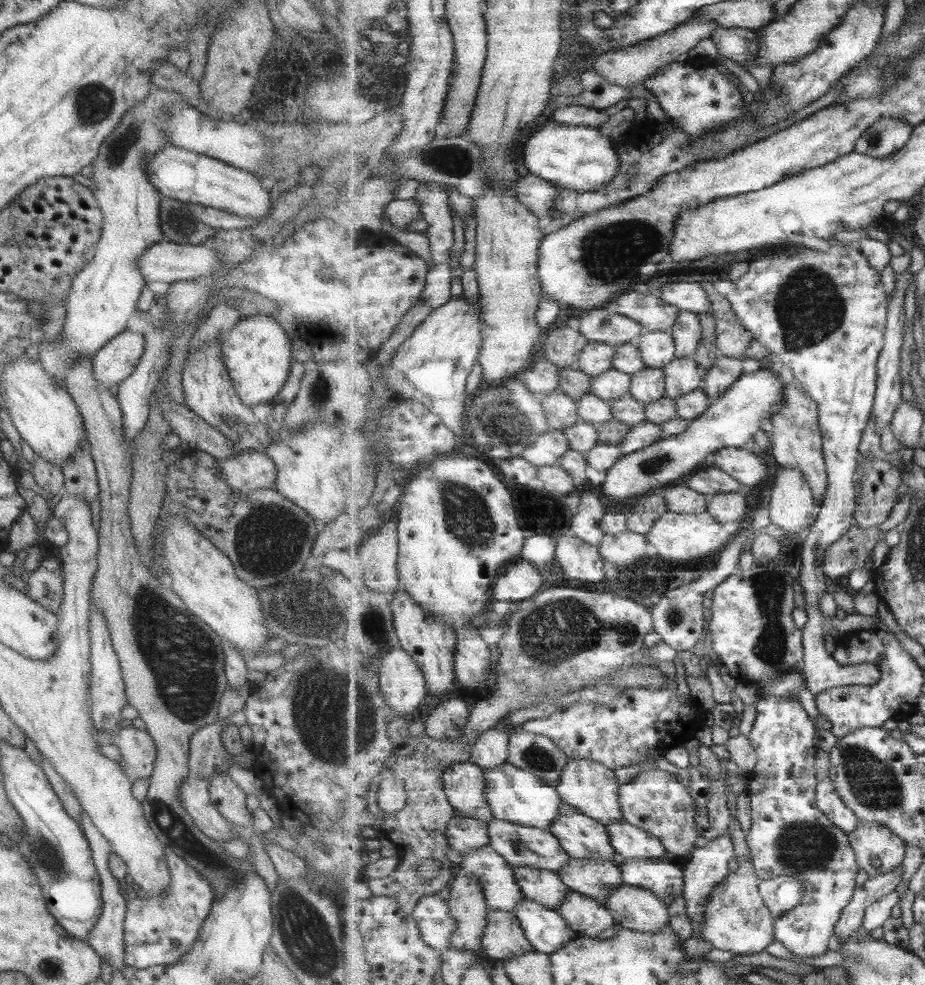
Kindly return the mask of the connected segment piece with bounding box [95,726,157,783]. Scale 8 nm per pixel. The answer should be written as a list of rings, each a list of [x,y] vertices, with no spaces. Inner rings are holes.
[[[125,726],[116,734],[107,734],[95,728],[95,735],[97,741],[102,742],[101,744],[114,744],[119,748],[122,762],[118,764],[133,783],[140,778],[152,776],[157,750],[147,729],[140,730],[134,726]]]

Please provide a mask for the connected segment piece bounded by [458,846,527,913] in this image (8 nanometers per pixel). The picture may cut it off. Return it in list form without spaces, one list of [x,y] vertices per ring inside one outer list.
[[[492,846],[464,855],[464,863],[458,866],[458,873],[472,873],[482,881],[491,911],[516,913],[519,904],[527,898],[523,886],[519,883],[516,869]]]

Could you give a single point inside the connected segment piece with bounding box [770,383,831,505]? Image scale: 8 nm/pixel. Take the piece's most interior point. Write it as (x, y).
(798, 441)

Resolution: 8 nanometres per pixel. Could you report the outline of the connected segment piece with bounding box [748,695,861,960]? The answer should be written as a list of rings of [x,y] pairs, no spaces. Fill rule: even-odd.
[[[763,696],[757,708],[757,719],[750,738],[759,754],[759,763],[748,781],[748,795],[752,799],[753,826],[748,833],[752,856],[761,880],[779,876],[797,876],[805,882],[807,890],[804,902],[780,918],[776,923],[777,940],[800,960],[824,956],[835,945],[836,928],[847,906],[855,899],[858,872],[861,866],[852,846],[851,836],[838,828],[828,815],[818,808],[818,746],[816,746],[816,723],[810,718],[799,696]]]

